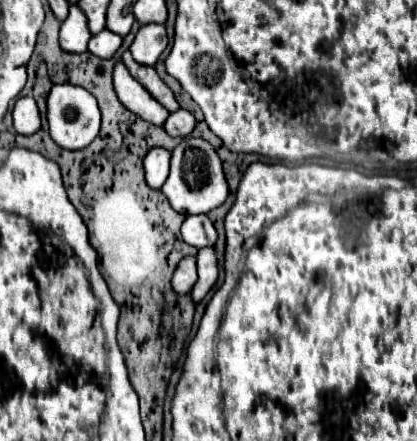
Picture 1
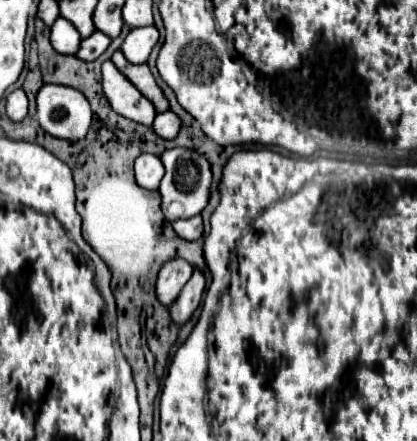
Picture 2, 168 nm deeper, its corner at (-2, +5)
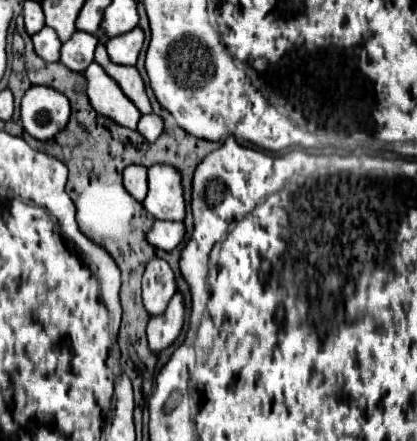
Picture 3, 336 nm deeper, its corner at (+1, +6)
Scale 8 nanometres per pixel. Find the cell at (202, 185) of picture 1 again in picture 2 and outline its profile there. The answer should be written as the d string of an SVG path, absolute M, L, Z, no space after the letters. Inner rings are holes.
M174 147L166 149L160 155L166 175L160 181L160 195L162 195L162 211L168 221L176 219L188 219L192 215L198 215L210 201L210 187L212 187L212 169L208 159L194 149L186 147Z

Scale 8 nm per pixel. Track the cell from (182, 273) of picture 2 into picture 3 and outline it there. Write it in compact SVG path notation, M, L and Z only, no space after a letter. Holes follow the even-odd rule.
M161 258L149 260L143 274L143 306L149 316L159 316L175 292L175 274L169 264Z

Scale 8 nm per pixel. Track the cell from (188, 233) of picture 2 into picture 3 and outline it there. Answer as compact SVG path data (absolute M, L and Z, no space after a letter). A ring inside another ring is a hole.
M155 220L151 230L145 234L147 242L159 250L173 250L185 234L185 226L183 222L165 222L165 220Z

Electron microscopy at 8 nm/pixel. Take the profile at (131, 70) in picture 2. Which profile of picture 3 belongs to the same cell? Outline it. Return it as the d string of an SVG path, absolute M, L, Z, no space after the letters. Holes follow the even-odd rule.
M97 44L95 62L119 84L123 94L137 106L137 110L141 114L151 114L151 104L149 104L149 98L145 94L145 84L143 84L135 66L129 68L129 66L117 66L117 64L109 62L105 44Z

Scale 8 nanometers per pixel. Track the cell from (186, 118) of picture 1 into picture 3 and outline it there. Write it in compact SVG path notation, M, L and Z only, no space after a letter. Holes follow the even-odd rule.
M145 114L139 118L137 124L137 132L147 140L147 142L155 142L159 138L163 130L163 120L157 114Z

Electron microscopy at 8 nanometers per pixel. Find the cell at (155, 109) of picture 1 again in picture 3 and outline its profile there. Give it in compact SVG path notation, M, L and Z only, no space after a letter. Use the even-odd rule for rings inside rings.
M93 62L83 74L87 80L87 98L93 110L97 110L97 114L101 116L115 120L125 128L135 128L141 114L133 106L133 102L129 102L129 98L121 94L121 88L117 86L117 82L113 82L105 74L105 70L97 66L97 62Z

